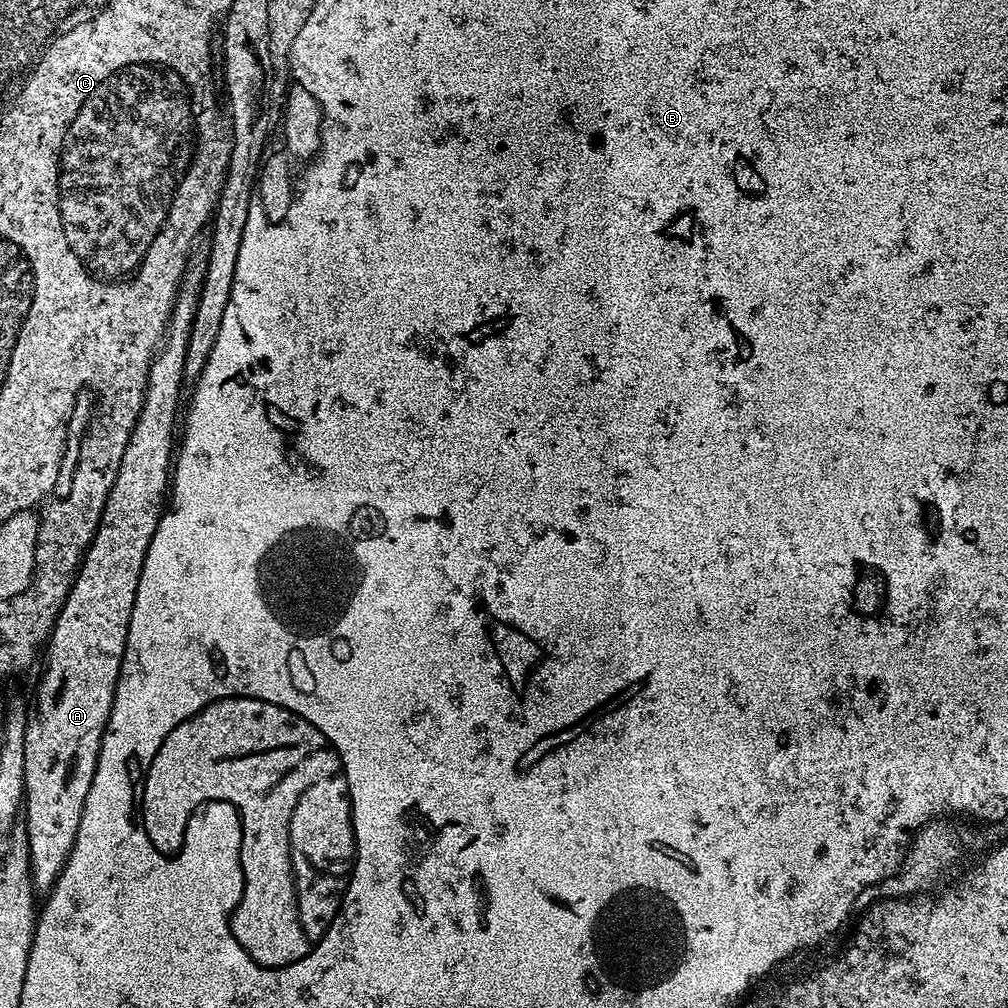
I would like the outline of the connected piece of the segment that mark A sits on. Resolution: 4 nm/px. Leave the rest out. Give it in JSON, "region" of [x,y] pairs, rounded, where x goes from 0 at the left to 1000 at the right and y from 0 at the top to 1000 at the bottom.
{"region":[[[191,249],[187,256],[183,274],[179,277],[179,286],[175,289],[175,299],[167,316],[167,324],[163,327],[162,338],[147,368],[147,382],[143,388],[141,407],[125,438],[125,446],[115,467],[113,482],[109,482],[105,502],[99,511],[99,521],[95,523],[93,534],[83,547],[83,554],[79,557],[74,575],[71,576],[71,584],[67,587],[56,619],[52,622],[52,629],[46,636],[48,648],[44,651],[44,668],[41,669],[40,680],[36,683],[36,703],[31,703],[24,737],[26,764],[22,815],[24,812],[24,825],[28,828],[28,860],[32,866],[32,880],[37,886],[47,887],[56,878],[60,864],[71,845],[73,831],[77,827],[77,815],[81,815],[81,804],[85,800],[85,788],[89,788],[89,776],[93,774],[99,737],[107,719],[117,669],[123,656],[125,629],[129,621],[129,609],[133,605],[133,593],[145,546],[149,546],[149,534],[153,534],[153,526],[157,526],[159,511],[163,509],[165,493],[169,488],[173,434],[177,429],[177,414],[181,409],[179,384],[184,384],[185,381],[185,343],[188,335],[188,323],[196,308],[196,296],[200,292],[205,263],[206,256],[201,249]]]}

